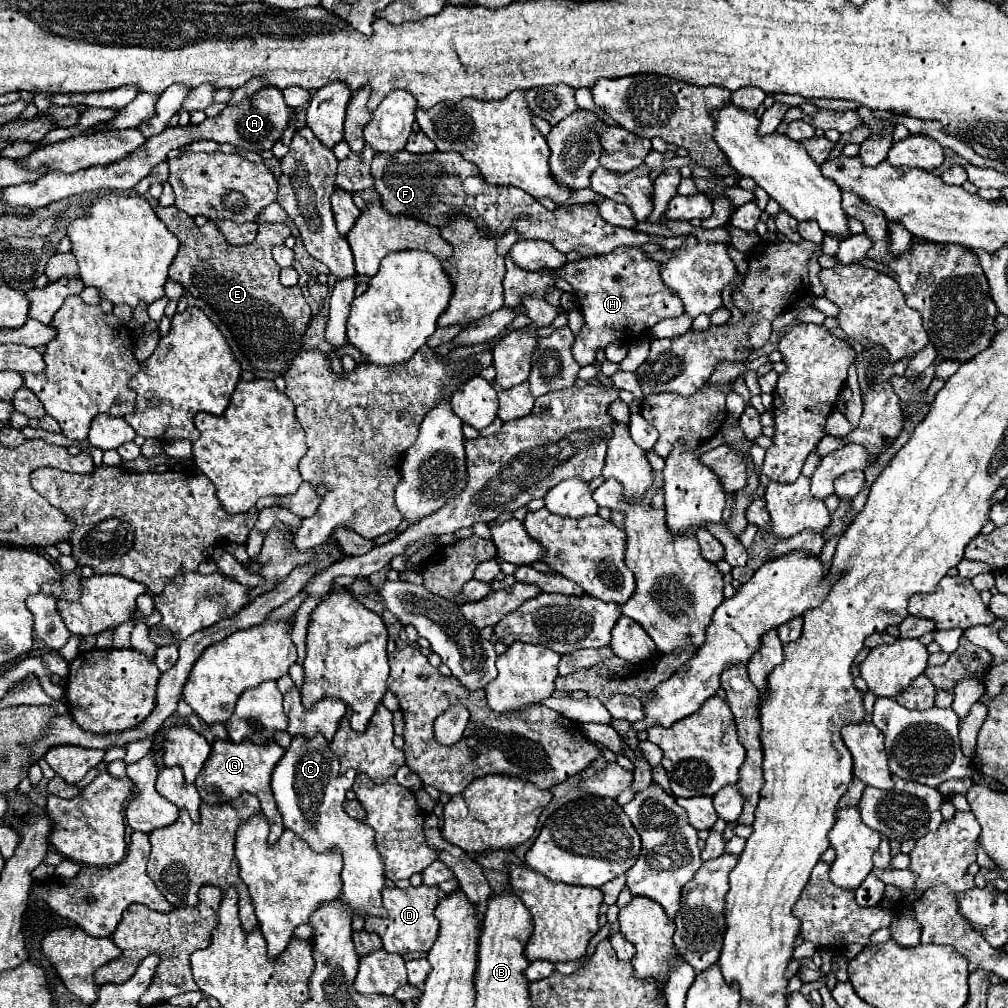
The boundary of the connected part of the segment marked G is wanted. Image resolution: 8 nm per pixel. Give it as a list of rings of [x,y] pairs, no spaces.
[[[217,739],[211,747],[211,755],[205,761],[195,787],[201,795],[201,801],[207,805],[219,805],[219,803],[229,803],[237,797],[241,797],[243,793],[251,793],[255,797],[259,797],[261,801],[261,811],[267,817],[269,825],[271,825],[271,835],[269,835],[269,843],[275,845],[275,841],[281,837],[283,833],[283,821],[281,821],[281,813],[275,805],[275,797],[271,791],[271,775],[275,765],[281,761],[283,757],[283,749],[273,743],[273,745],[253,745],[251,741],[241,741],[241,743],[233,743],[233,741],[223,741]]]

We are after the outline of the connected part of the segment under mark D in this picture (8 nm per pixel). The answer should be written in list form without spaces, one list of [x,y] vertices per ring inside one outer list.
[[[409,885],[407,889],[385,887],[381,893],[383,893],[383,907],[387,909],[387,917],[367,917],[365,931],[377,933],[383,941],[383,949],[389,953],[405,955],[405,953],[421,951],[423,955],[427,955],[439,931],[439,921],[435,919],[433,911],[439,905],[439,901],[445,897],[445,893],[439,887],[427,887],[427,885],[419,885],[419,887]]]

